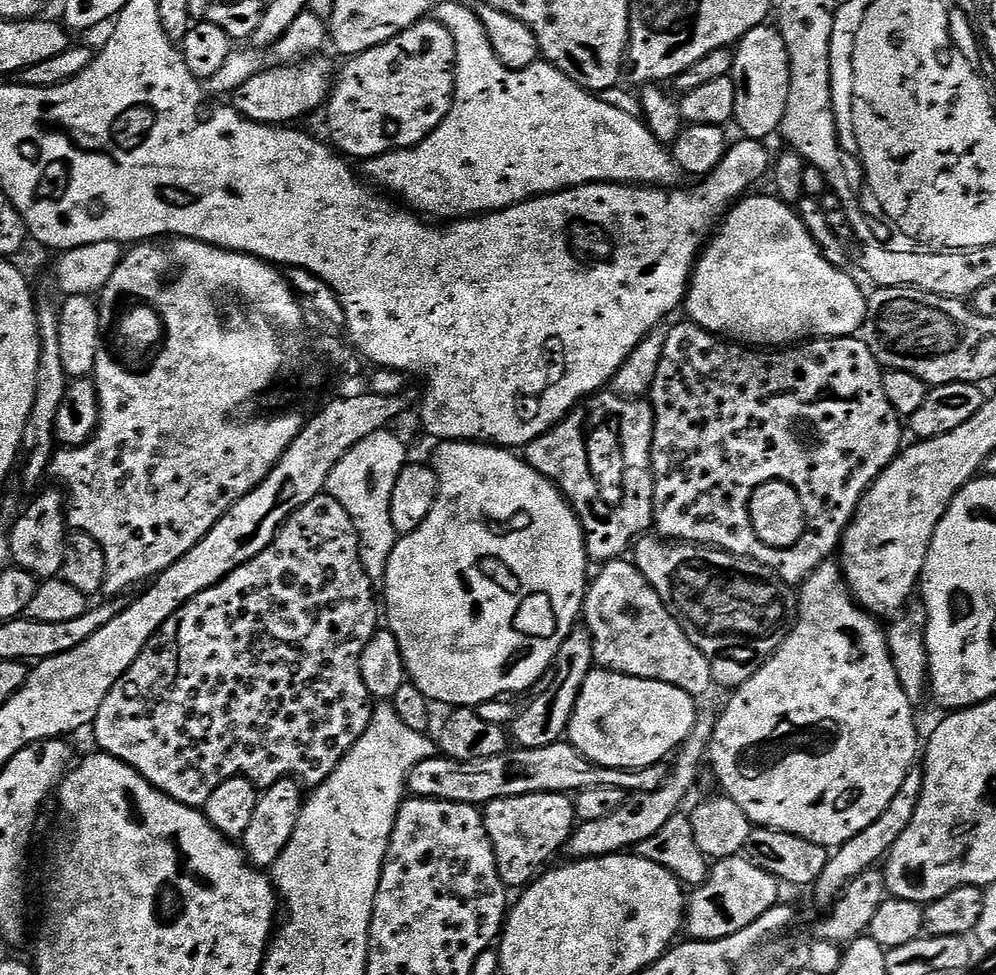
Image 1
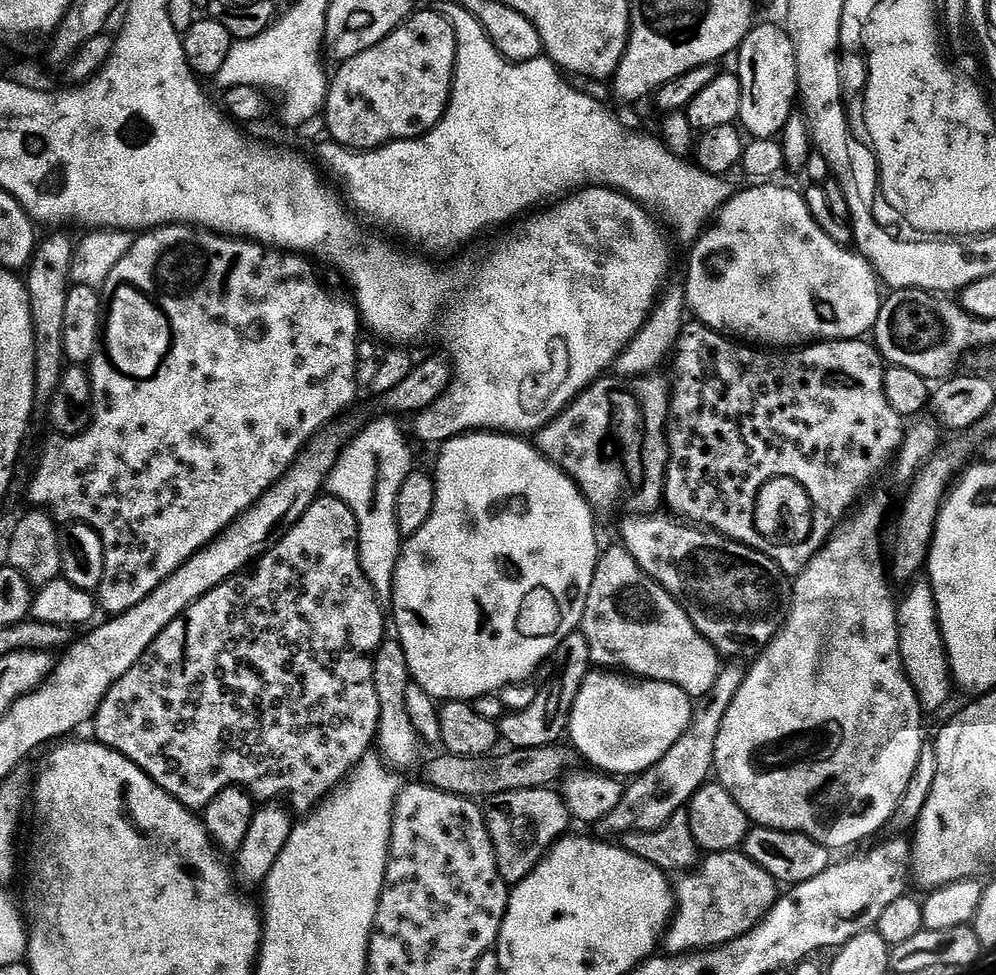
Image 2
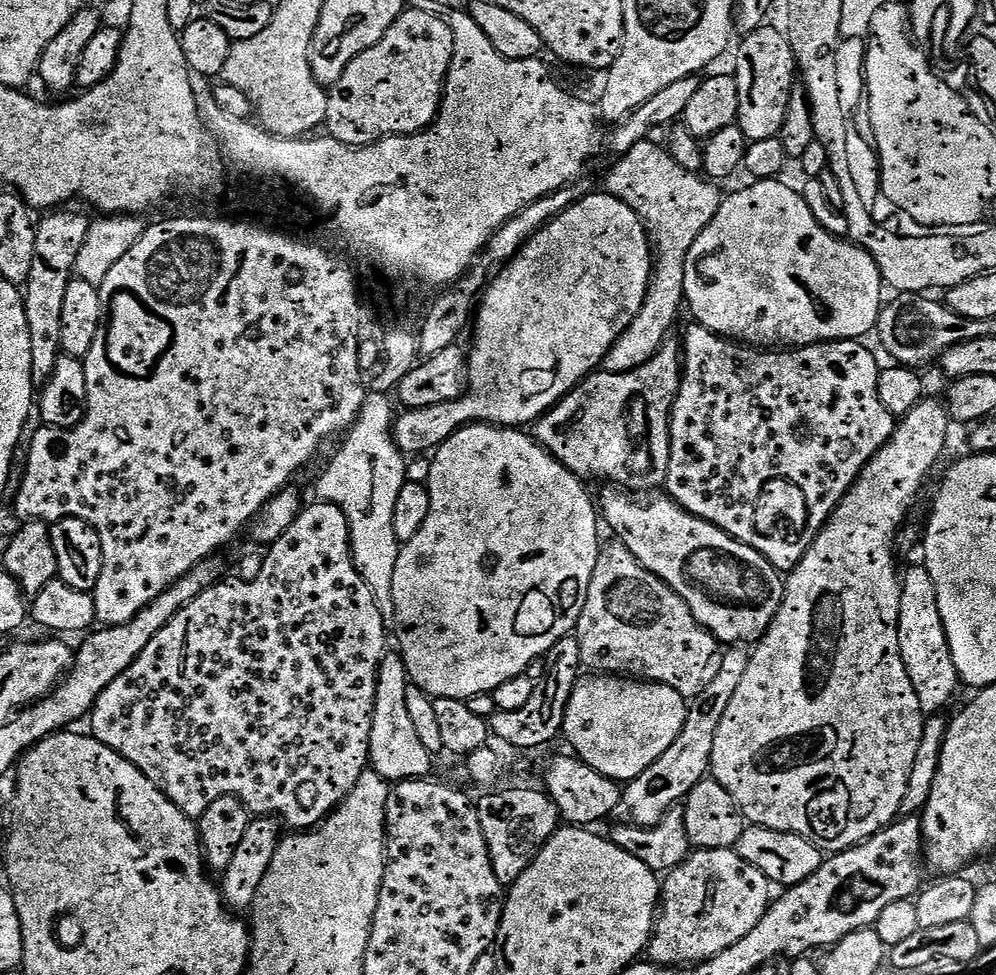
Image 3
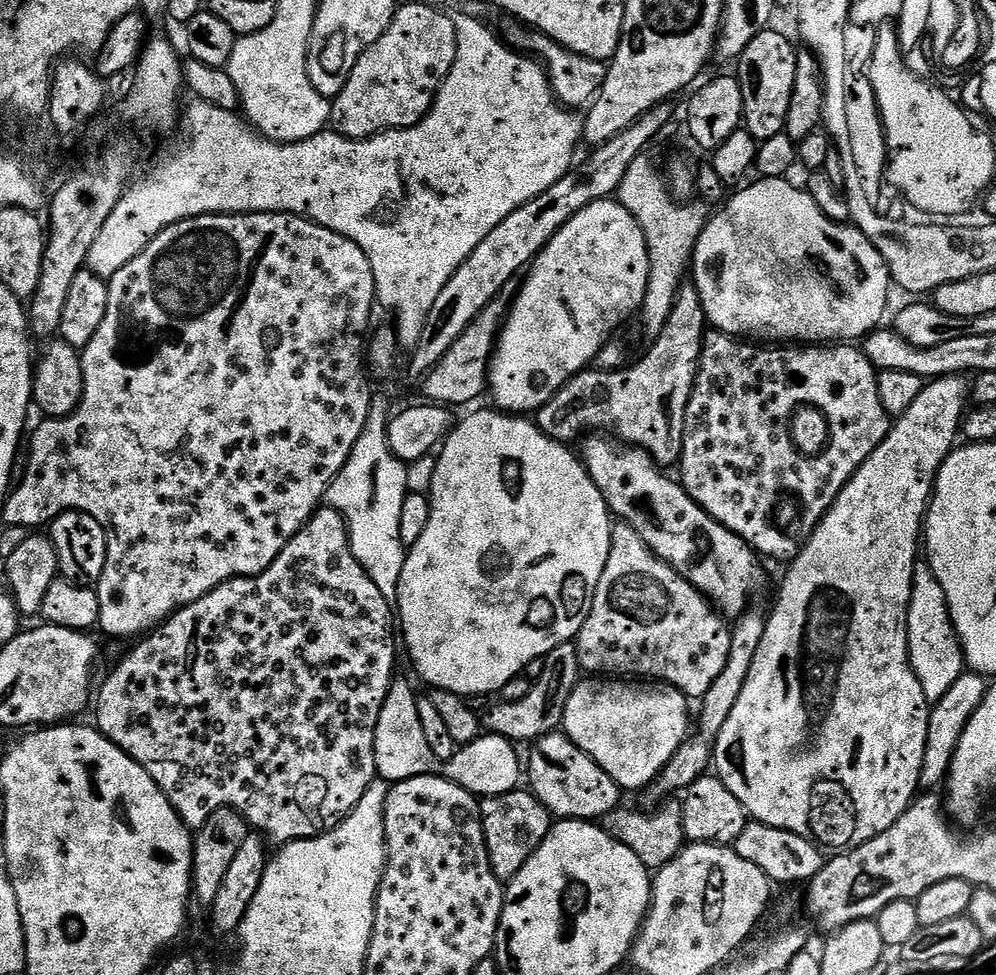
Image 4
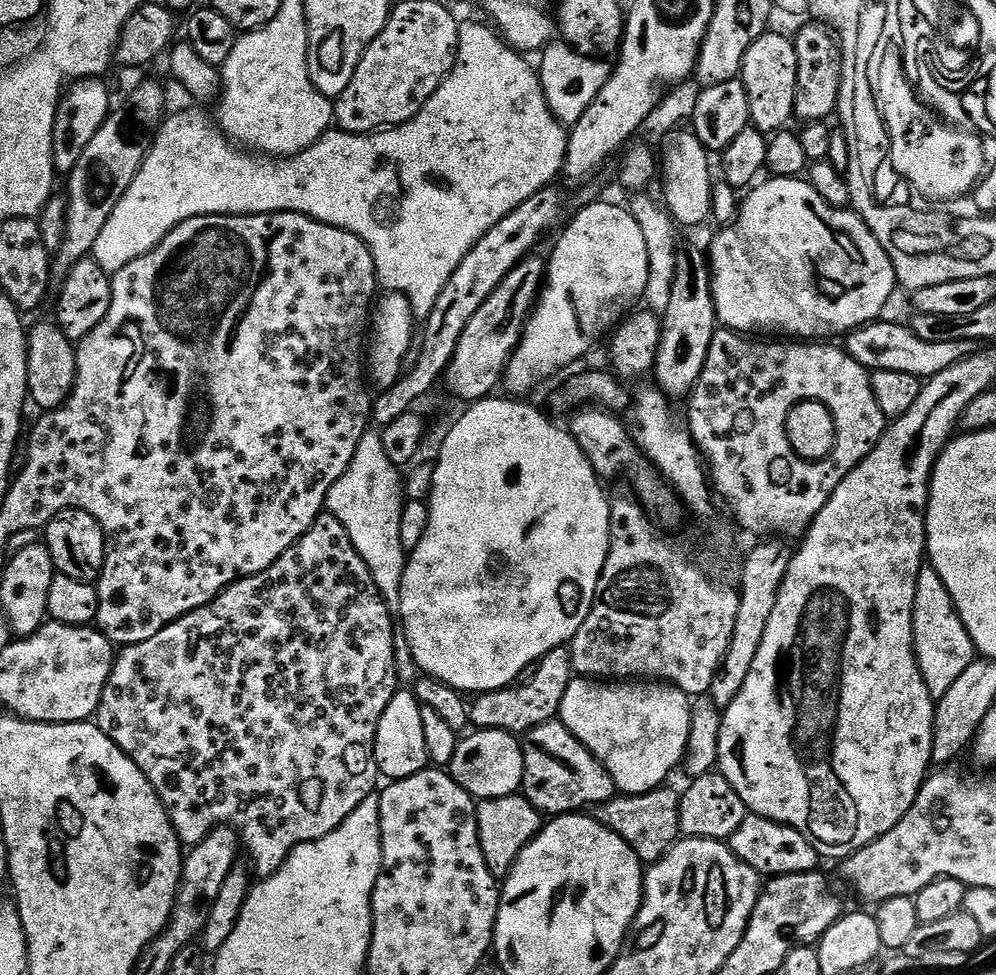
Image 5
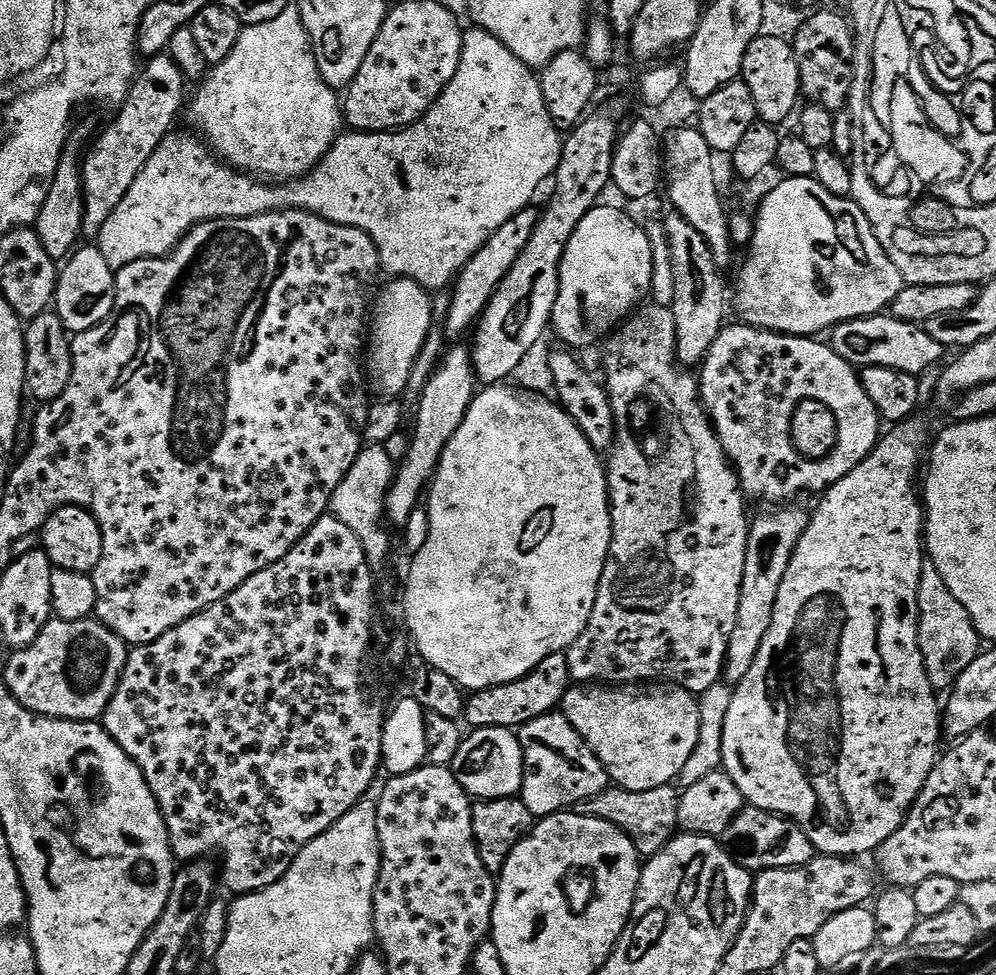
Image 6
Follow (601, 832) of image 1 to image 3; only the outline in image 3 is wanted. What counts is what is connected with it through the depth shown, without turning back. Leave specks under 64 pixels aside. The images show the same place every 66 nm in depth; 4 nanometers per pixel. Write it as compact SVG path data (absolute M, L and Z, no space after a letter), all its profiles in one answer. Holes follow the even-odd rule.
M732 646L723 653L718 675L712 679L710 686L706 686L706 690L702 690L700 696L691 701L686 722L678 738L674 738L670 750L666 750L666 754L662 754L662 758L655 760L645 772L638 774L638 778L623 785L614 813L616 824L633 824L639 828L658 826L671 808L687 800L690 790L706 779L712 767L714 734L718 734L722 714L726 714L726 706L730 706L738 685L746 675L749 655L749 649L744 646Z

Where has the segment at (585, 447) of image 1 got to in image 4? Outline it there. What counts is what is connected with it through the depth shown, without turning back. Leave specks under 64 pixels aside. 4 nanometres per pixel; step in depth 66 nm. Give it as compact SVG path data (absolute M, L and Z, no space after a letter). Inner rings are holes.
M691 282L681 283L670 310L670 318L666 318L666 326L662 326L660 335L651 341L652 349L637 364L629 363L614 372L585 370L578 373L558 389L549 404L535 413L534 423L547 436L561 442L579 441L585 434L603 430L615 439L623 440L625 444L632 444L648 452L661 466L675 465L682 454L684 415L700 369L700 352L704 349L705 331L704 307L696 285Z

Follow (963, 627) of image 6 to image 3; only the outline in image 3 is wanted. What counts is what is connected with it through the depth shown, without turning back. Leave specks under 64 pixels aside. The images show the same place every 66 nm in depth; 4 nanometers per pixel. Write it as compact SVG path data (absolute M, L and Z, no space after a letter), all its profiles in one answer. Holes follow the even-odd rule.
M912 566L902 576L899 602L899 649L903 665L918 695L919 706L926 716L939 715L959 689L959 676L938 609L938 596L928 568Z

